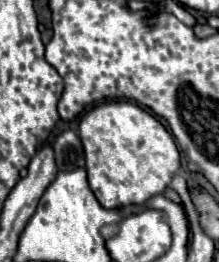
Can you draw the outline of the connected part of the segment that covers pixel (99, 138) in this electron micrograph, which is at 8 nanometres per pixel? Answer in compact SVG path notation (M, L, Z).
M110 101L110 103L96 105L92 111L88 111L80 119L80 141L84 145L90 189L94 191L100 205L106 209L112 209L118 205L130 205L130 203L142 205L152 195L162 193L168 187L168 183L172 181L172 175L180 167L180 153L178 153L178 147L176 147L172 135L154 115L146 113L136 103Z

